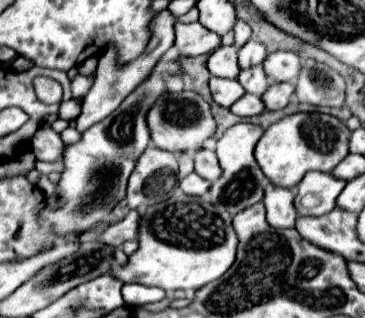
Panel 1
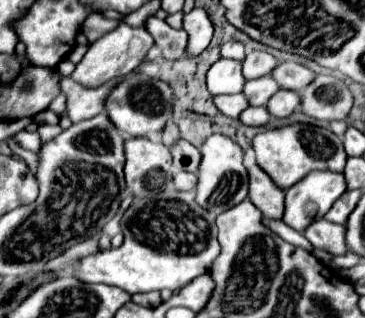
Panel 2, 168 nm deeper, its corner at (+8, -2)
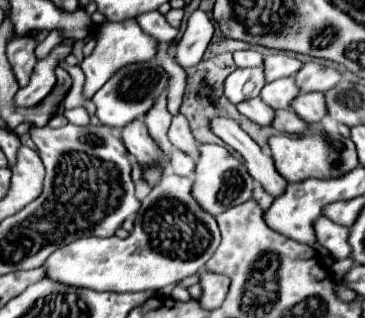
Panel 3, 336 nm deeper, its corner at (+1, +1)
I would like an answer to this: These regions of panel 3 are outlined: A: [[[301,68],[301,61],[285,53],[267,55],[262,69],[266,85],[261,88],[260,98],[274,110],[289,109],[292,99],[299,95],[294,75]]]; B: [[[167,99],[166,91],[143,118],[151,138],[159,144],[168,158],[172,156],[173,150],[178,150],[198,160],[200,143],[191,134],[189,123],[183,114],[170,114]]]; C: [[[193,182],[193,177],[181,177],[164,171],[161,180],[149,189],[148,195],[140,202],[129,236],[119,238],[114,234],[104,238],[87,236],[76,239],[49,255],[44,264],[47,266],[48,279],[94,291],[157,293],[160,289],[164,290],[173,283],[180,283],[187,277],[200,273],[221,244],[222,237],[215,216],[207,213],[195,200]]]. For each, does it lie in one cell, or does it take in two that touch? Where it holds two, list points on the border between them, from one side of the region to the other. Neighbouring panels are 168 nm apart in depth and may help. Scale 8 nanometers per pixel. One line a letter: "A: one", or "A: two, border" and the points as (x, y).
A: two, border (293, 76), (282, 76), (274, 81), (266, 82)
B: two, border (172, 116), (167, 129), (167, 137), (173, 149)
C: one

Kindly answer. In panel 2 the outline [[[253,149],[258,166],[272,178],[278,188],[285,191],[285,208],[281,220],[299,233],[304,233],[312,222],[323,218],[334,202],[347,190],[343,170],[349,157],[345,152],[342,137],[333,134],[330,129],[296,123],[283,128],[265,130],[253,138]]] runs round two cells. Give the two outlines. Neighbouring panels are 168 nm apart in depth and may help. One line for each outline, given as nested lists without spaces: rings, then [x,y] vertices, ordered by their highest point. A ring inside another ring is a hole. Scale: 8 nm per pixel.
[[[292,124],[265,130],[253,138],[256,162],[278,188],[286,191],[296,182],[305,178],[309,172],[330,171],[343,173],[348,155],[343,146],[342,137],[325,130],[324,127],[308,124]]]
[[[309,172],[285,191],[285,208],[281,220],[297,232],[304,233],[312,222],[329,212],[346,190],[344,173]]]

